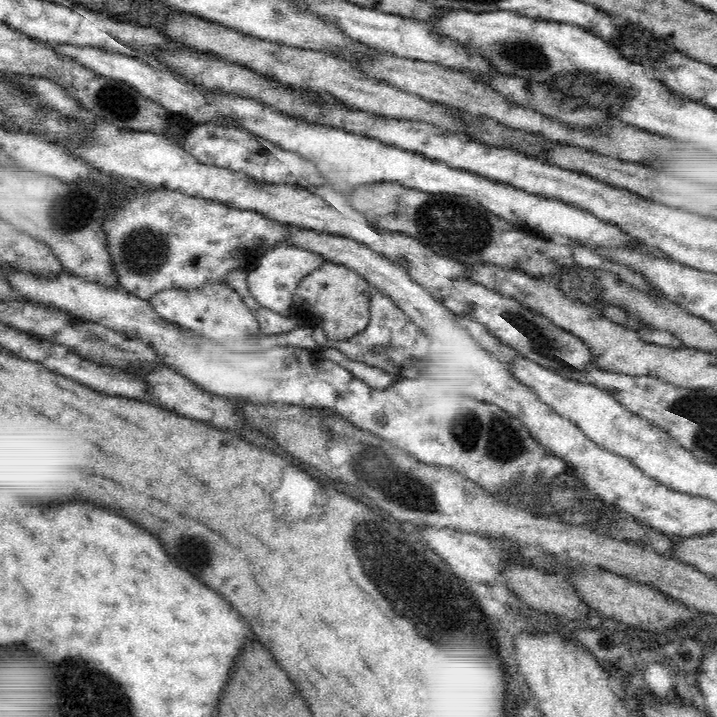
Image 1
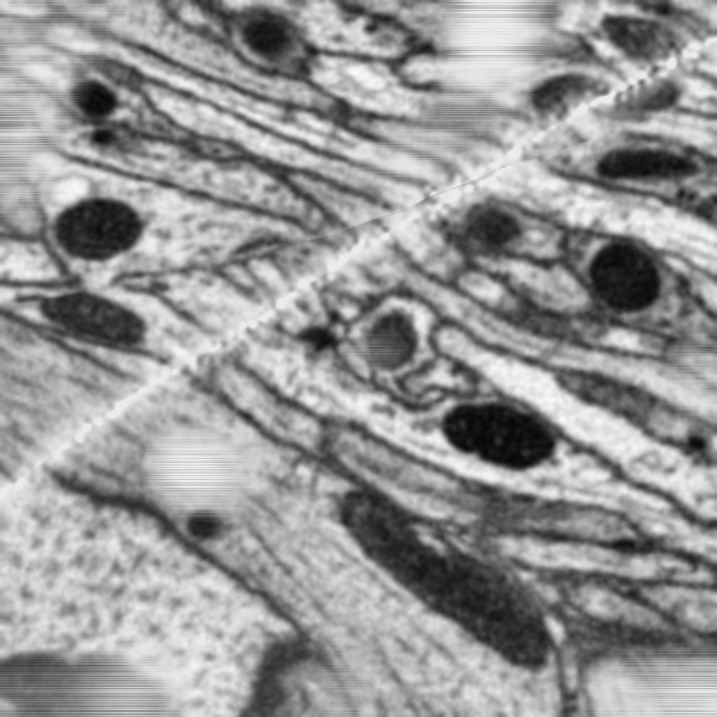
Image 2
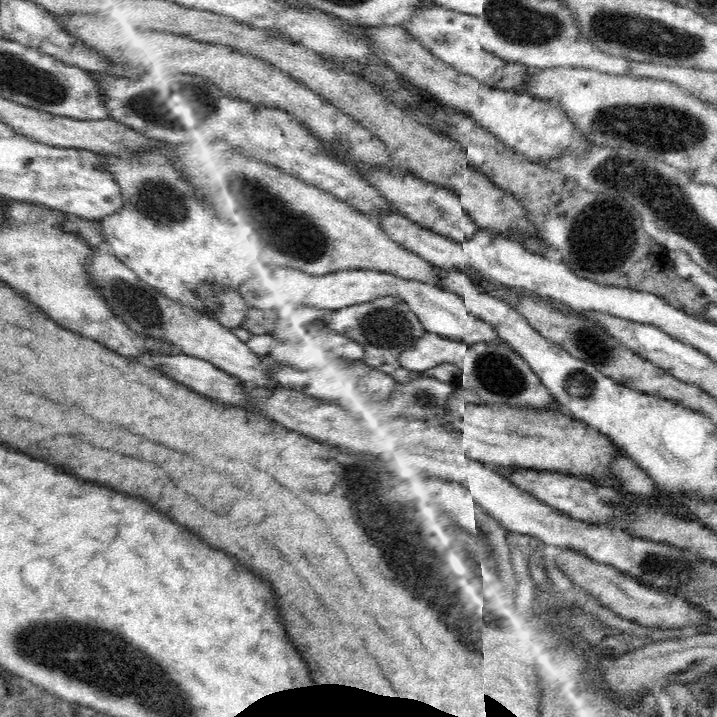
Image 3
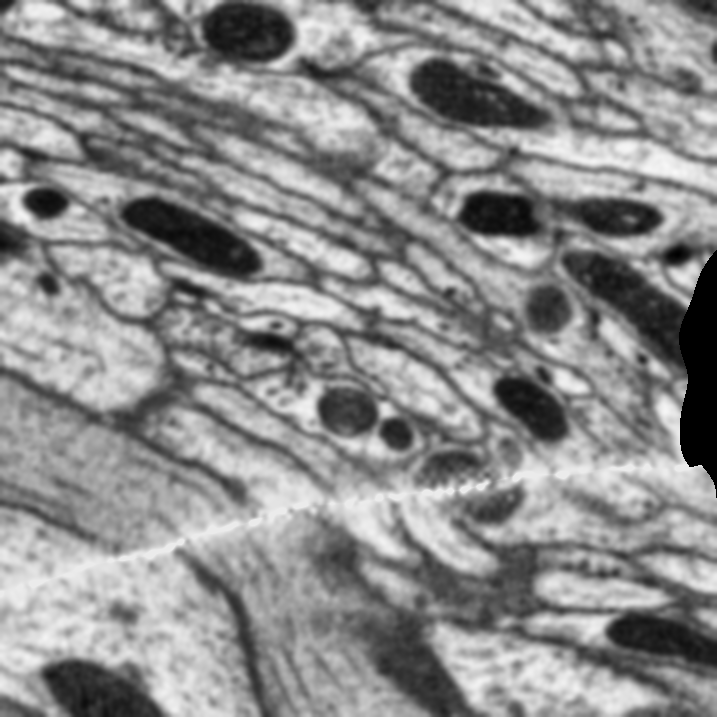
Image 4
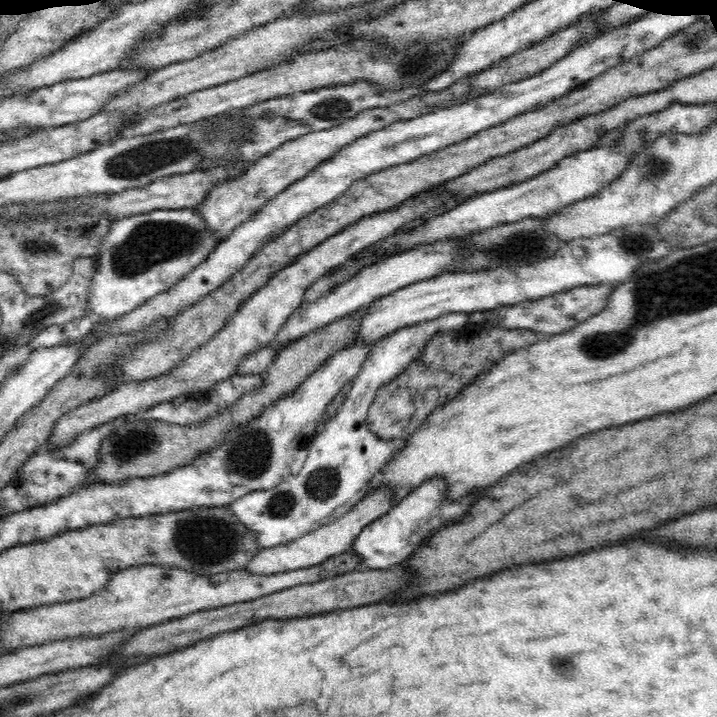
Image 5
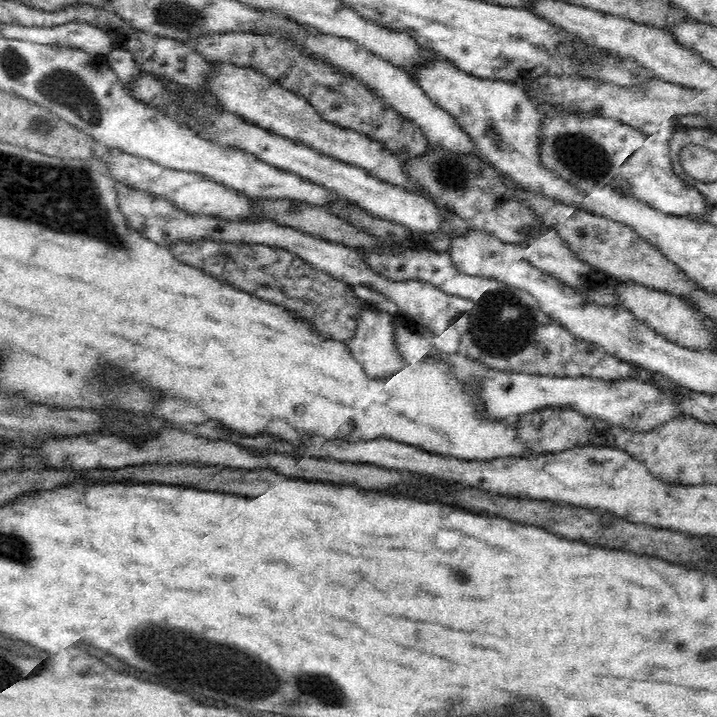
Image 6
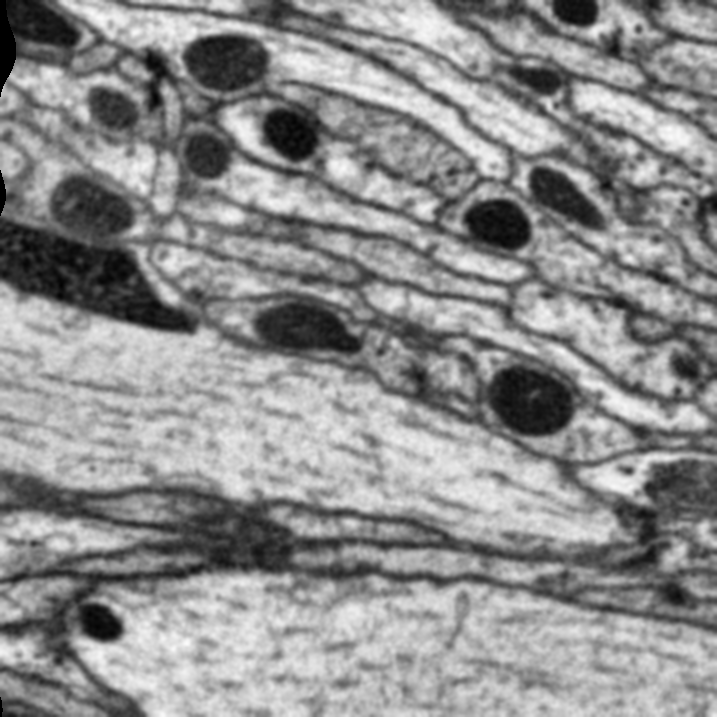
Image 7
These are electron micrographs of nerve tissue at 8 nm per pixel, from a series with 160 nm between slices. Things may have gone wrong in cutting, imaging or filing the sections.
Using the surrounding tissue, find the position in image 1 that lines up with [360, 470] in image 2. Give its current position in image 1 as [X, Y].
[358, 479]

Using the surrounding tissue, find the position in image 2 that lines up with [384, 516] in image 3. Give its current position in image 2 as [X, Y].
[392, 541]

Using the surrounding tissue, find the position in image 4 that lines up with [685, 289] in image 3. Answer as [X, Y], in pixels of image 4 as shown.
[626, 368]

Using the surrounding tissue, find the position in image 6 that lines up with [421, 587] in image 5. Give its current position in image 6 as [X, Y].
[304, 485]

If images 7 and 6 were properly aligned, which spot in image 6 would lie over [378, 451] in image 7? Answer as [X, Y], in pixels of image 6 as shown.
[337, 397]

